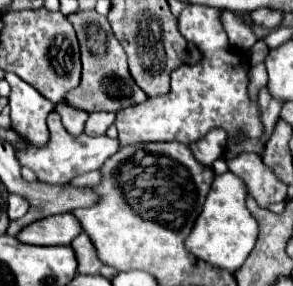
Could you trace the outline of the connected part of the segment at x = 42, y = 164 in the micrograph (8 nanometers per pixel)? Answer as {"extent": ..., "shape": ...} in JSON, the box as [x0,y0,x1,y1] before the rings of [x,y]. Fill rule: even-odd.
{"extent":[16,111,118,183],"shape":[[[54,111],[47,117],[48,131],[50,131],[50,139],[44,147],[34,147],[30,145],[28,139],[24,139],[26,147],[24,149],[16,149],[16,159],[22,167],[28,167],[36,173],[38,181],[42,183],[70,183],[70,181],[46,181],[46,179],[74,179],[76,175],[100,169],[102,163],[112,157],[118,151],[118,139],[110,139],[108,135],[100,135],[100,137],[90,137],[86,133],[70,135],[64,127],[62,127],[62,119],[60,115]]]}

